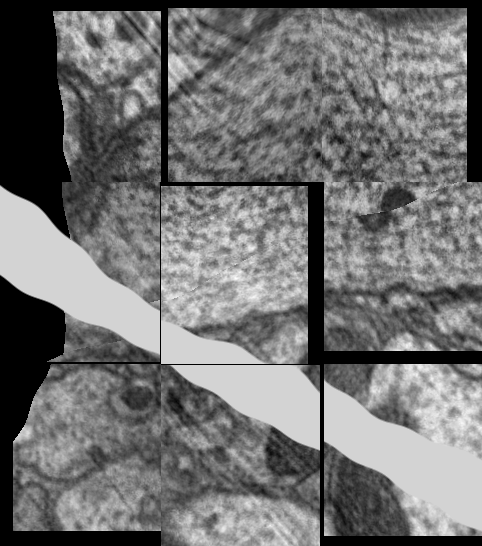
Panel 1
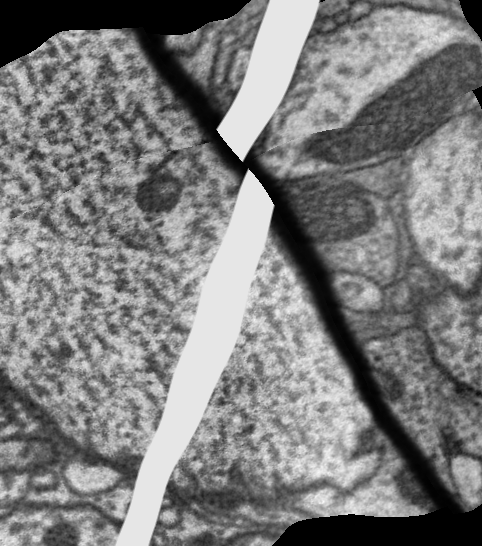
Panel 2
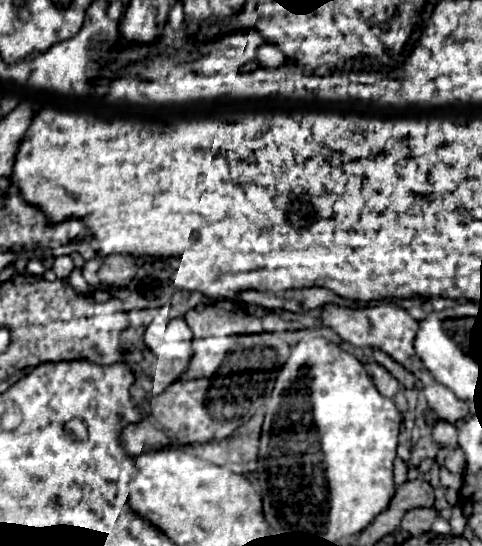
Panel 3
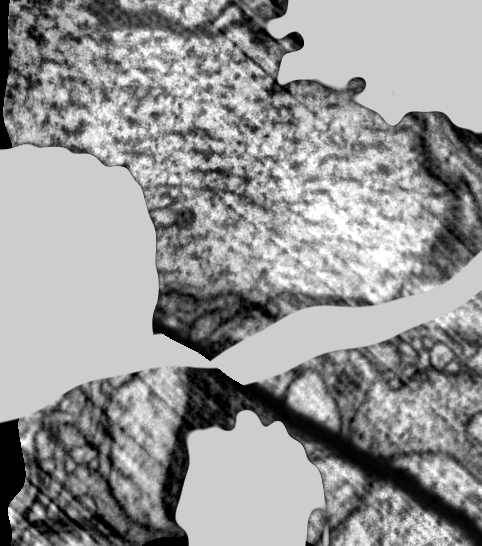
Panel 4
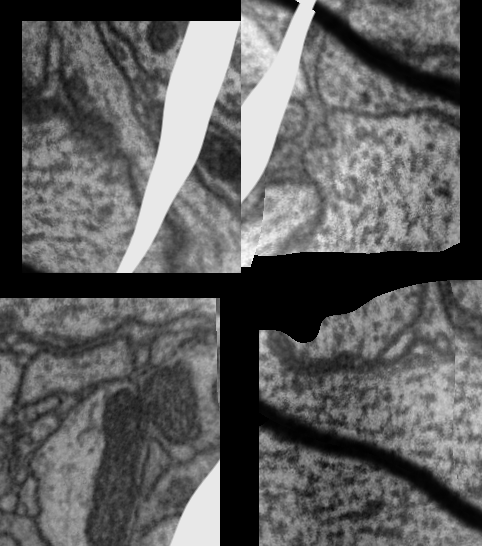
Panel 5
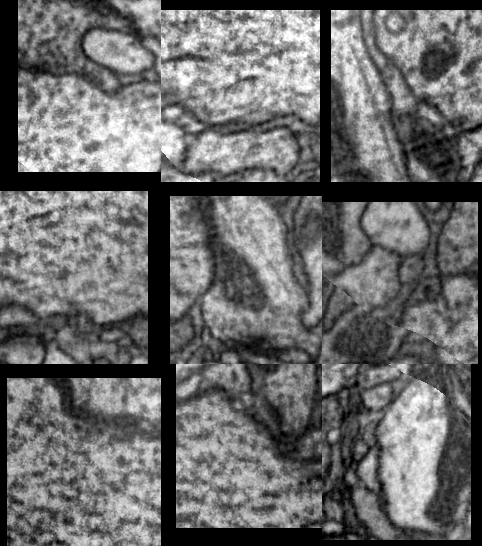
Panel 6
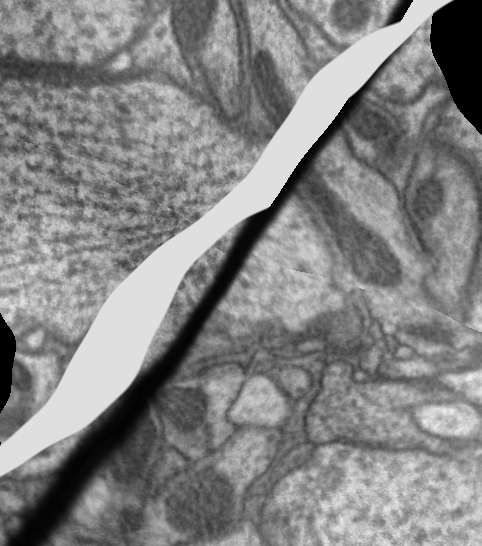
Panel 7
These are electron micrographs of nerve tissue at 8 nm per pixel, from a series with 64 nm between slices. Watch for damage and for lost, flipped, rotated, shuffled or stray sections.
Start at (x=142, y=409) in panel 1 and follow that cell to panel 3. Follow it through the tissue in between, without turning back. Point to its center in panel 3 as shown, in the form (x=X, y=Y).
(x=77, y=282)

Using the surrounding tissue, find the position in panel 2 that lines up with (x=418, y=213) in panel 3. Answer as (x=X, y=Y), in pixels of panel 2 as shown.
(x=125, y=88)

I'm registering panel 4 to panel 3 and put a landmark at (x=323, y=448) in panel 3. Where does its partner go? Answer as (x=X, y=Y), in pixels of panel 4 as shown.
(x=174, y=444)

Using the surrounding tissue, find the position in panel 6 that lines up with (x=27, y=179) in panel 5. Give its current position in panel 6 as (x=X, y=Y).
(x=285, y=505)

